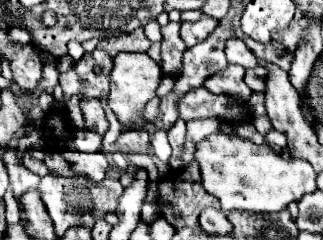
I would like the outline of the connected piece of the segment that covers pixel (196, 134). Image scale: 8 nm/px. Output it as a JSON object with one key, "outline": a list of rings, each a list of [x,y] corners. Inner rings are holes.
{"outline":[[[188,120],[186,126],[186,150],[184,150],[184,166],[192,162],[192,152],[194,152],[194,144],[202,138],[206,138],[208,134],[214,134],[220,130],[220,120]]]}

